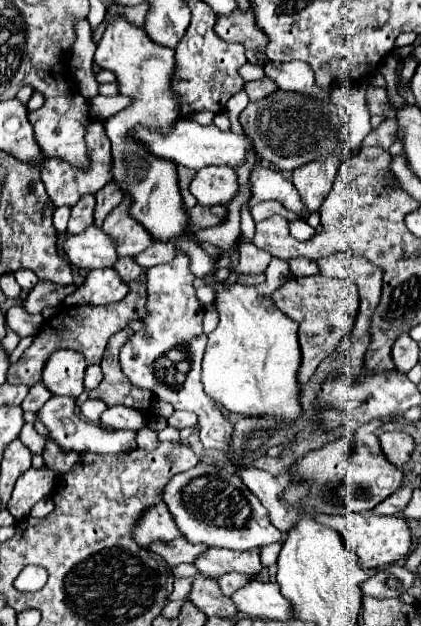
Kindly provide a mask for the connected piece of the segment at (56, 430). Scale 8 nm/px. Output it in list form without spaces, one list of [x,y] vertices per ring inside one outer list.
[[[51,397],[39,411],[41,423],[49,429],[49,437],[61,447],[63,453],[67,453],[67,451],[75,451],[75,453],[89,451],[89,453],[117,455],[117,453],[129,453],[129,451],[137,449],[135,433],[129,433],[129,431],[113,433],[113,431],[107,431],[103,427],[97,427],[97,425],[91,425],[87,421],[81,421],[75,415],[75,402],[76,399],[73,399],[73,397]]]

